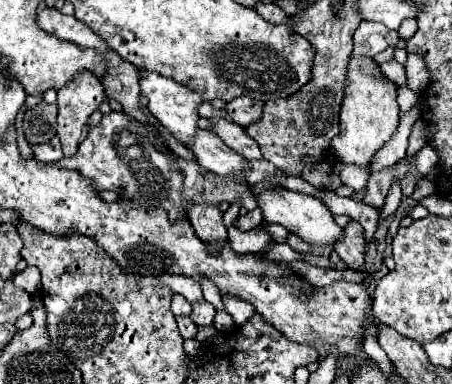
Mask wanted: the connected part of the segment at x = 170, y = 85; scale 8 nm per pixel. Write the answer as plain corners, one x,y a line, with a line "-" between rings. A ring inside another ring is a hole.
146,72
140,78
140,90
142,96
148,98
148,110
152,112
154,118
158,118
158,122
184,146
188,146
196,132
198,132
198,106
204,102
200,92
190,90
188,86
182,86
166,76
160,76
156,72

